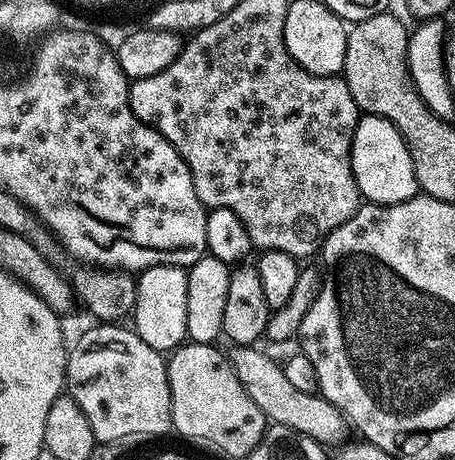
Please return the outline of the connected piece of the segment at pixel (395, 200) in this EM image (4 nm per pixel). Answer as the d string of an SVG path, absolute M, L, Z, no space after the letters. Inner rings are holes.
M362 113L358 117L351 144L351 168L355 184L366 203L390 206L411 200L419 193L415 168L411 164L411 152L407 152L403 136L395 124L391 124L391 120L380 118L377 114Z

